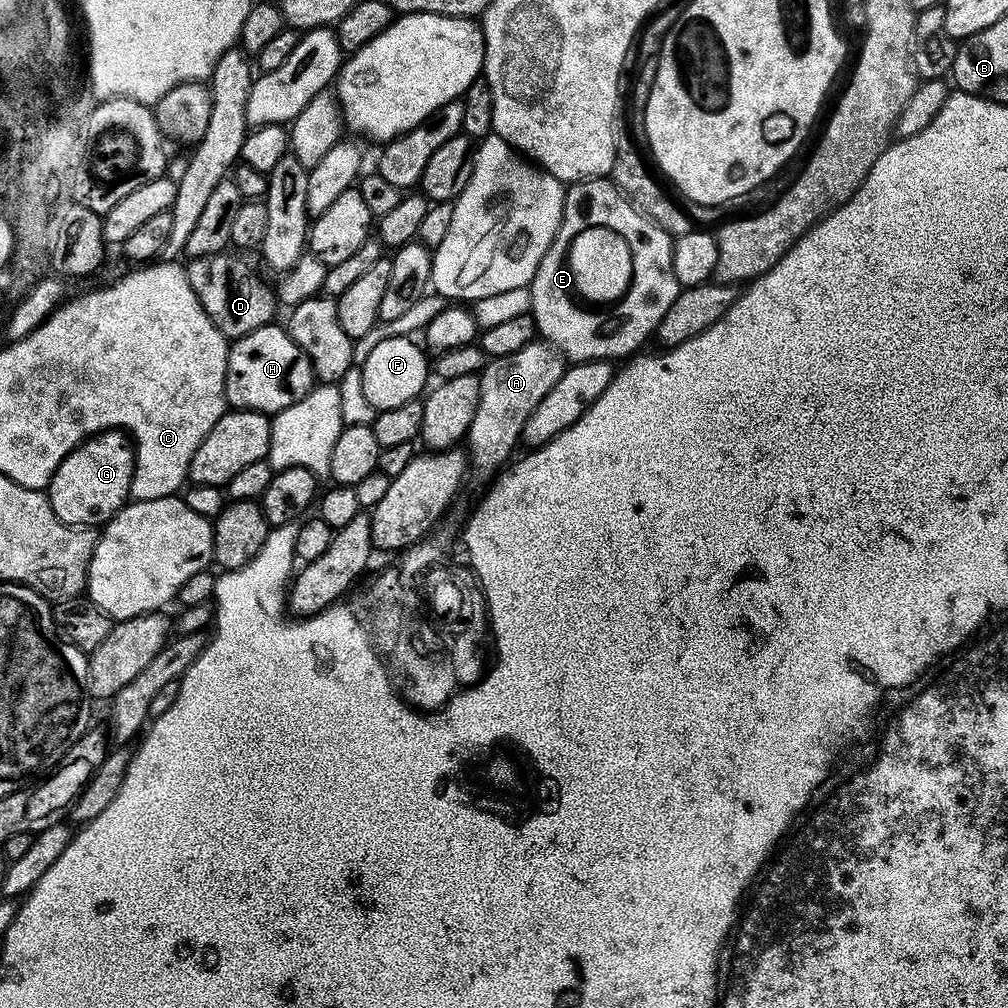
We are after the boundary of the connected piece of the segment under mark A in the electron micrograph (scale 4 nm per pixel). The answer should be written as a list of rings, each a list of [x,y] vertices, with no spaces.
[[[547,342],[527,344],[514,354],[494,356],[485,363],[484,371],[479,373],[478,411],[474,413],[474,422],[470,422],[466,437],[466,455],[473,473],[495,477],[509,463],[512,447],[521,443],[526,418],[530,418],[538,402],[558,386],[565,367],[566,358]]]

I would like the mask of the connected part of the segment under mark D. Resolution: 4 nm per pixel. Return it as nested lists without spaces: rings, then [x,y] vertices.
[[[228,255],[189,259],[186,271],[190,286],[194,294],[198,294],[198,302],[202,310],[206,310],[210,322],[214,322],[214,326],[218,326],[220,333],[228,337],[229,341],[234,341],[273,323],[277,319],[278,299],[277,293],[271,287],[268,289],[267,284],[252,273],[246,261]]]

